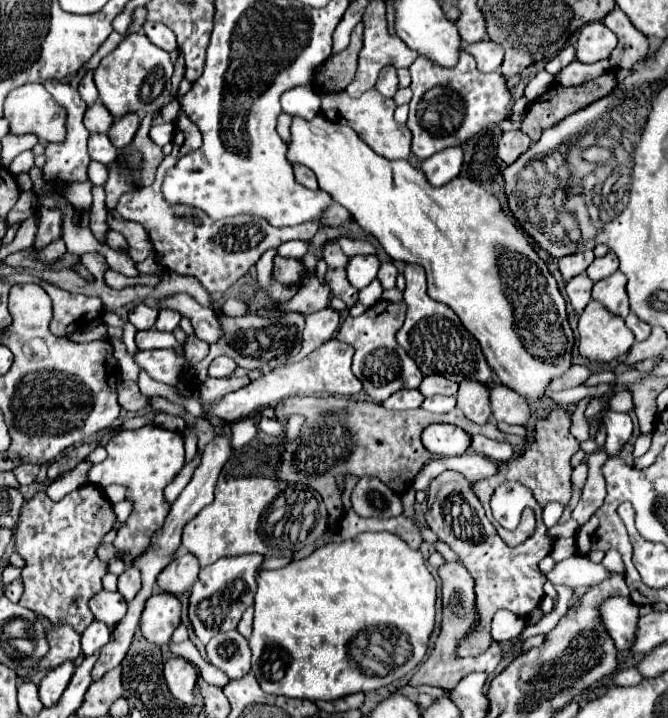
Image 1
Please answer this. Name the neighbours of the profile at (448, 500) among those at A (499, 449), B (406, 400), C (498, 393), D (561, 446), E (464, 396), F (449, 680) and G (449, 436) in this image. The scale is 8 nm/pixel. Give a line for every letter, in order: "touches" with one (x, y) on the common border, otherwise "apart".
A: apart
B: apart
C: apart
D: touches (478, 498)
E: apart
F: touches (476, 614)
G: apart

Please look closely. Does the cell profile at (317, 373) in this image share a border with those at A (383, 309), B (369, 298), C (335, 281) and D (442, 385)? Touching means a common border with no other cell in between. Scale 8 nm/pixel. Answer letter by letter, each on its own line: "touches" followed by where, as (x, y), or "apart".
A: touches (351, 361)
B: apart
C: apart
D: apart

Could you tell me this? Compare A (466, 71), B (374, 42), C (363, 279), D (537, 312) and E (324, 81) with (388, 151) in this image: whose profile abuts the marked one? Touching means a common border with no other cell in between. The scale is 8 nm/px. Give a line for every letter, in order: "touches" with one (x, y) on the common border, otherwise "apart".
A: touches (411, 137)
B: touches (360, 95)
C: apart
D: touches (362, 139)
E: touches (332, 92)

